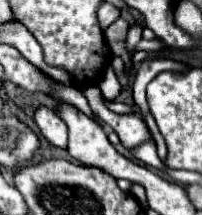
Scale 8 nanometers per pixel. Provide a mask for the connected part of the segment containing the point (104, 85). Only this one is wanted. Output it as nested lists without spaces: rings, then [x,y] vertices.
[[[108,64],[106,72],[102,72],[102,80],[100,80],[98,88],[100,88],[100,92],[102,92],[102,96],[104,96],[106,100],[114,100],[114,98],[118,96],[118,92],[120,92],[120,82],[118,82],[118,78],[116,78],[116,74],[114,74],[112,64]]]

